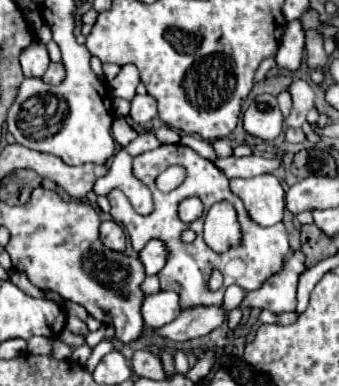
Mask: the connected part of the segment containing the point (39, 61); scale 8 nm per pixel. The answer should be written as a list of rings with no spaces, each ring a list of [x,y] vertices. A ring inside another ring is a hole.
[[[40,41],[24,49],[20,55],[20,65],[26,77],[42,77],[48,69],[48,63],[50,63],[50,57],[46,51],[46,45]]]

